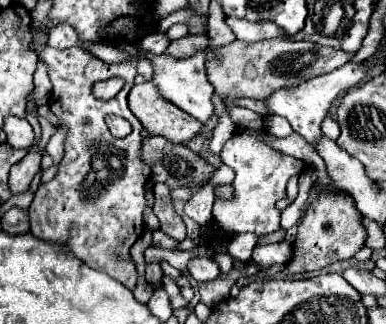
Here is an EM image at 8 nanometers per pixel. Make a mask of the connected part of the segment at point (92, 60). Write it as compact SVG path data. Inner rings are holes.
M46 47L42 51L42 59L48 63L48 75L54 85L50 109L70 131L64 143L64 157L60 161L58 175L48 183L40 183L34 195L30 205L30 231L38 239L60 241L66 245L70 241L70 249L76 253L76 257L94 269L114 275L122 285L134 291L138 271L130 257L130 247L138 241L144 229L144 187L150 175L150 167L140 159L142 125L132 115L126 101L134 85L136 67L130 61L108 65L82 47ZM110 77L122 77L126 81L124 89L110 101L94 99L92 85ZM110 113L118 113L130 121L132 133L128 137L116 139L110 133L106 125L106 115Z

